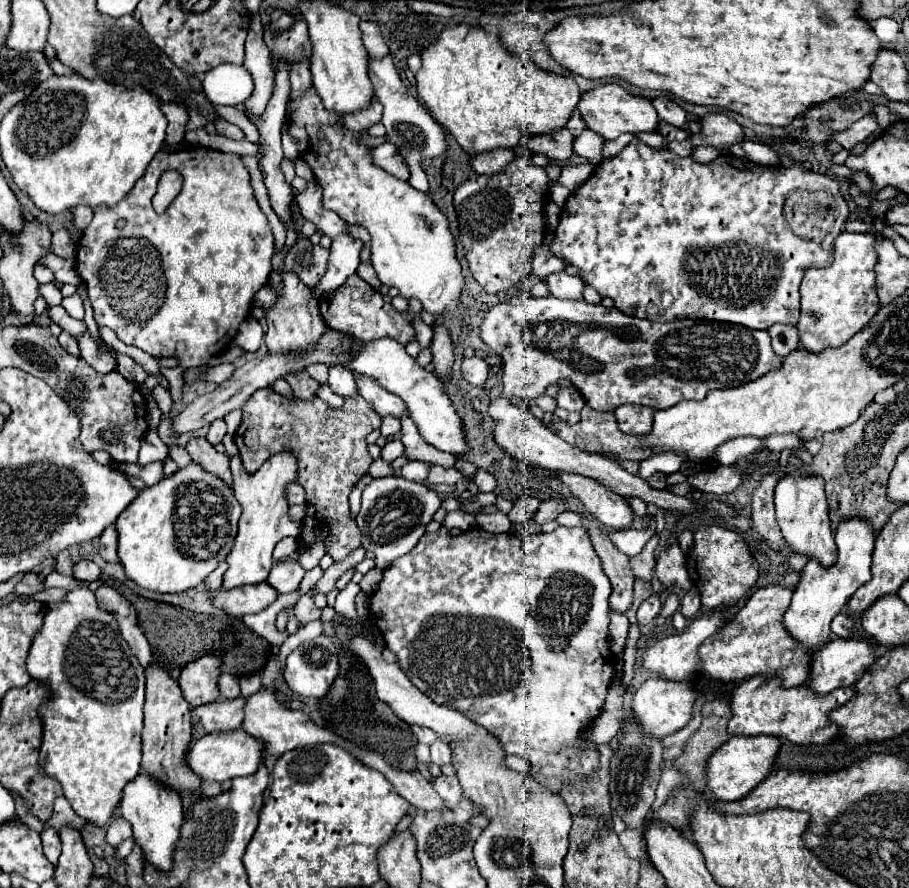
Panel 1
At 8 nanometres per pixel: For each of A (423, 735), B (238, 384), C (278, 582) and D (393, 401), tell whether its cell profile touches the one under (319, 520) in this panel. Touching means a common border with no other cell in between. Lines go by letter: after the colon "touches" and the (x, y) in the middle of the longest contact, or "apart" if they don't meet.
A: apart
B: touches (254, 393)
C: touches (290, 561)
D: touches (369, 406)

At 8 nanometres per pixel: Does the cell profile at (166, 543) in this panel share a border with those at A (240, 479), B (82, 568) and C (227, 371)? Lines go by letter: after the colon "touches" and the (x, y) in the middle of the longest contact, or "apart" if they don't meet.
A: touches (238, 522)
B: apart
C: apart

